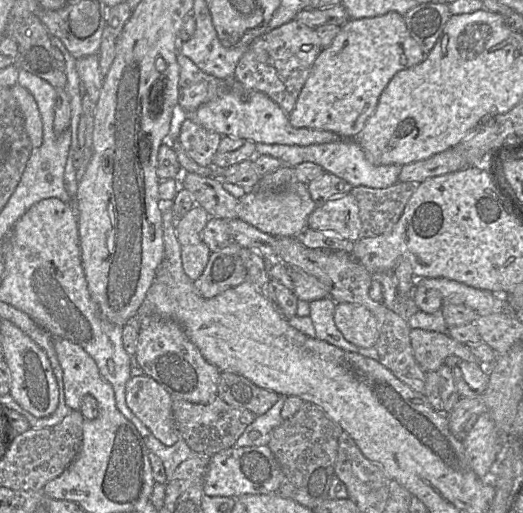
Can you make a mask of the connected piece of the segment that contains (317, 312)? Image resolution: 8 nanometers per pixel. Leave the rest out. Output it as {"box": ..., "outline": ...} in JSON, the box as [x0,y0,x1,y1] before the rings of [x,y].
{"box":[309,297,379,360],"outline":[[[327,297],[309,302],[310,318],[313,322],[316,337],[345,351],[358,353],[364,357],[379,360],[375,347],[362,348],[348,342],[338,330],[334,321],[336,303]]]}

